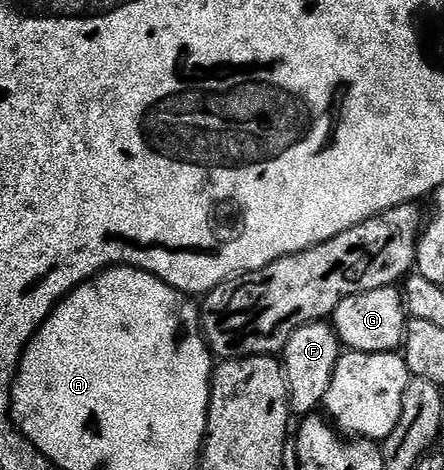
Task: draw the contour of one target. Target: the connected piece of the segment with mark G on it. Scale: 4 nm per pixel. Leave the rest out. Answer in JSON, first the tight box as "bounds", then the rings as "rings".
{"bounds":[333,286,409,352],"rings":[[[392,286],[357,294],[345,298],[336,306],[333,313],[333,327],[339,336],[340,345],[352,352],[394,352],[404,343],[409,317],[407,307],[403,305],[403,294],[398,287]]]}

